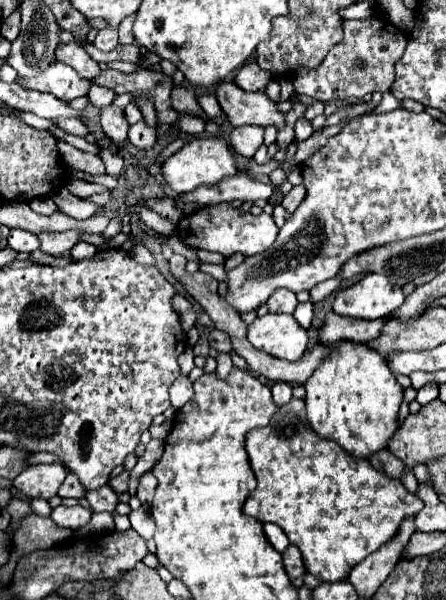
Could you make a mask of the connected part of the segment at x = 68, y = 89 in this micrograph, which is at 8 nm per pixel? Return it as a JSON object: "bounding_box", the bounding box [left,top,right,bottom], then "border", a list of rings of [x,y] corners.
{"bounding_box":[16,62,90,102],"border":[[[52,62],[52,66],[46,66],[36,78],[24,78],[18,76],[16,84],[30,88],[30,90],[40,90],[40,92],[50,92],[56,98],[62,98],[66,102],[86,96],[90,90],[90,80],[84,80],[72,70],[70,66],[64,66],[62,62]]]}

